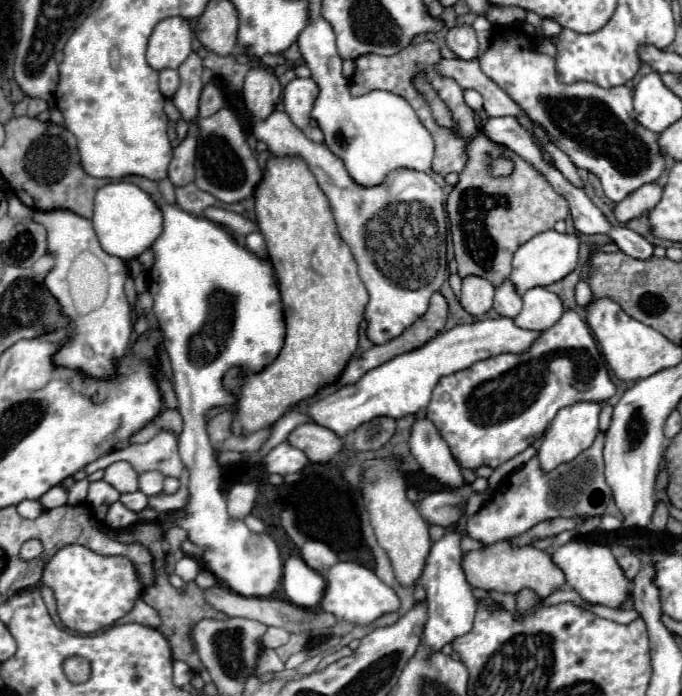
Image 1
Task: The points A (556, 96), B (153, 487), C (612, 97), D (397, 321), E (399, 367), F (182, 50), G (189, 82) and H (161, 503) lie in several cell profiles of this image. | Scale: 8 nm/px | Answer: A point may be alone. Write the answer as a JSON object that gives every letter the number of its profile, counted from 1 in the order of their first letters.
{"A":1,"B":2,"C":1,"D":3,"E":4,"F":5,"G":6,"H":7}

